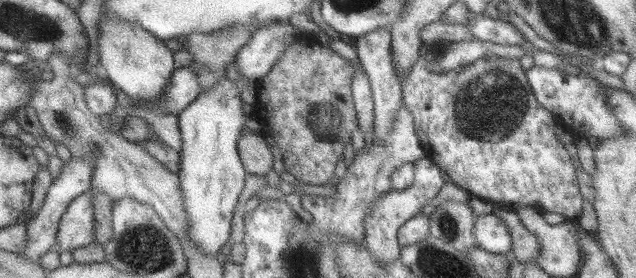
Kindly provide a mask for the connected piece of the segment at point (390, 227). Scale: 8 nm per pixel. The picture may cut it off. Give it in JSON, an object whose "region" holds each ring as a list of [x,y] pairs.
{"region":[[[423,158],[417,164],[414,173],[414,183],[407,189],[385,192],[385,196],[375,200],[375,204],[369,206],[369,213],[365,215],[364,244],[368,251],[381,262],[391,262],[400,256],[400,245],[396,241],[396,234],[403,225],[415,216],[425,203],[437,198],[438,191],[443,187],[445,178],[442,172],[427,158]]]}

